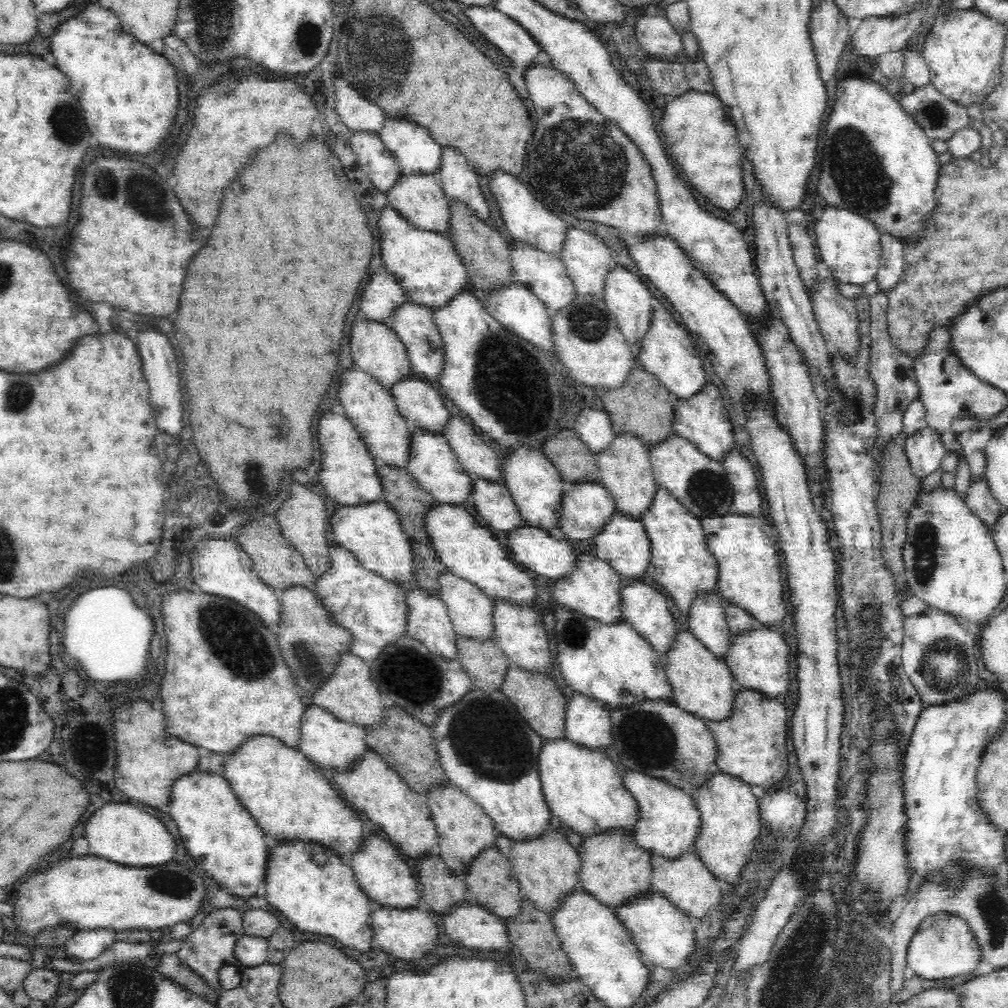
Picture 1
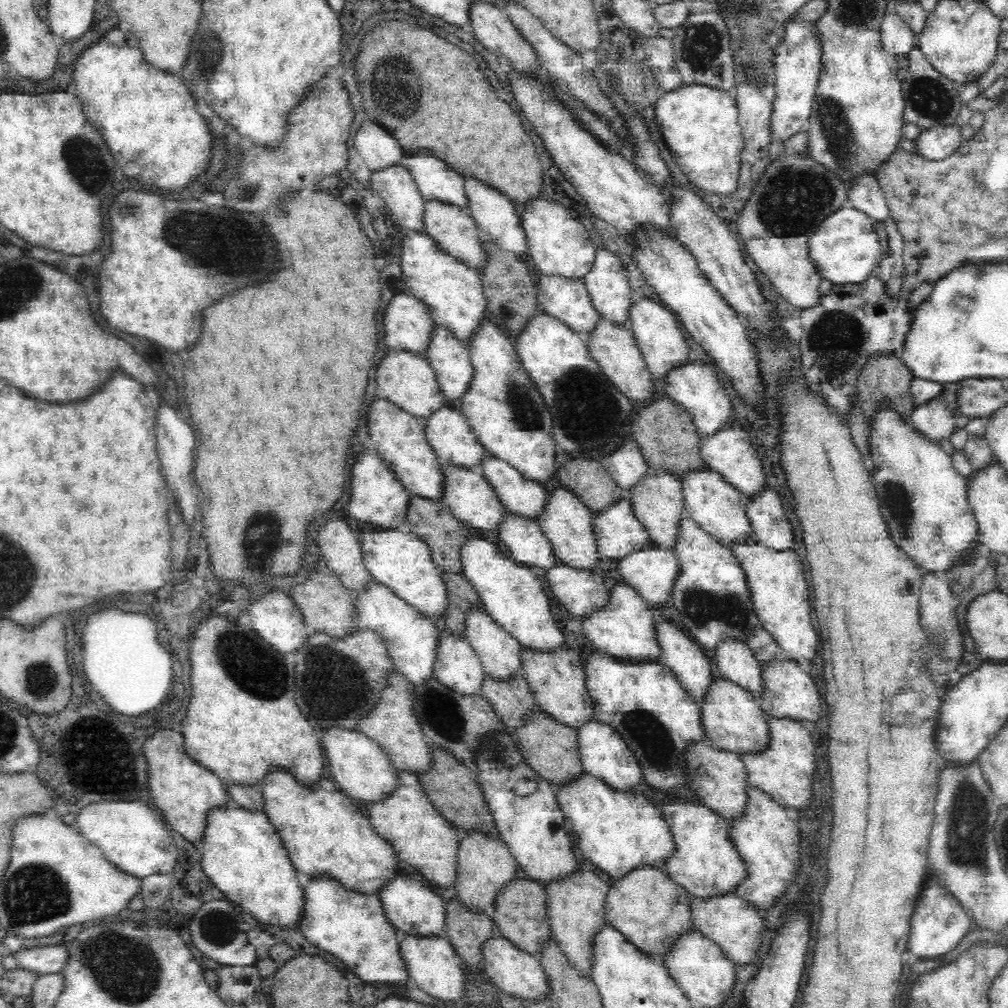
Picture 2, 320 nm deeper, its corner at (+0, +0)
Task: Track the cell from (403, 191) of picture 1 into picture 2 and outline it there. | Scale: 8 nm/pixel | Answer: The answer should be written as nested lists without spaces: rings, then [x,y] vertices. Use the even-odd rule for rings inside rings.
[[[426,199],[423,208],[423,232],[430,235],[445,253],[456,257],[462,264],[479,269],[485,263],[481,245],[483,235],[478,231],[477,224],[470,216],[470,209],[450,204],[446,201]]]

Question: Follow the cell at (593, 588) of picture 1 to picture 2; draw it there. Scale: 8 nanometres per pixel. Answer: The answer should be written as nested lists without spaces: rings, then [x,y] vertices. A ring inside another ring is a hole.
[[[626,583],[614,584],[607,593],[608,600],[604,606],[581,618],[582,630],[586,638],[592,641],[594,648],[622,659],[633,661],[650,659],[665,664],[655,639],[653,608]]]

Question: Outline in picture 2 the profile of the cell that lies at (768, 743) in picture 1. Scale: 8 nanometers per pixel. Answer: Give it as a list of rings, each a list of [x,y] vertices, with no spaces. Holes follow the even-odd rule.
[[[767,715],[768,732],[765,747],[758,752],[739,753],[744,764],[747,784],[759,788],[784,808],[801,811],[812,800],[812,774],[816,768],[815,750],[810,733],[800,721]]]

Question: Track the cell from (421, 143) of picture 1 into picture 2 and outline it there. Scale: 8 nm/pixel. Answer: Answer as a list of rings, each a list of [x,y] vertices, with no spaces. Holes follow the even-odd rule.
[[[404,152],[399,164],[410,171],[424,200],[436,199],[460,207],[467,206],[462,176],[454,172],[446,162],[432,154]]]

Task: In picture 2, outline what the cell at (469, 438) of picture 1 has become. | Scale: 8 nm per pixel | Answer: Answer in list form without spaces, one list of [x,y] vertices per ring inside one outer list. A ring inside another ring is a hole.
[[[486,452],[477,470],[498,496],[500,505],[510,514],[534,518],[547,504],[547,491],[533,479],[526,479],[508,462]]]

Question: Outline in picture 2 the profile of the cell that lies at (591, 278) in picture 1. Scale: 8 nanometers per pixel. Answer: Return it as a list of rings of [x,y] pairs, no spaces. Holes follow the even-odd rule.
[[[596,247],[593,263],[582,281],[600,317],[627,325],[631,289],[624,264],[614,252]]]

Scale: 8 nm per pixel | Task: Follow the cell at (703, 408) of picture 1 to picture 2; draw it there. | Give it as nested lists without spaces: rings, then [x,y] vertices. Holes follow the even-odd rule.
[[[734,420],[720,425],[718,432],[712,436],[702,437],[700,440],[700,457],[705,465],[716,470],[726,482],[734,485],[746,497],[754,496],[765,483],[765,472],[756,449],[752,446],[748,434]]]

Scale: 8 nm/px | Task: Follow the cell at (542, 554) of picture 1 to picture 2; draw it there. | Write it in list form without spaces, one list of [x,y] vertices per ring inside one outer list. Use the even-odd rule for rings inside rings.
[[[566,564],[546,569],[548,588],[556,596],[556,602],[564,604],[570,614],[580,619],[607,603],[608,593],[602,579],[592,569]]]

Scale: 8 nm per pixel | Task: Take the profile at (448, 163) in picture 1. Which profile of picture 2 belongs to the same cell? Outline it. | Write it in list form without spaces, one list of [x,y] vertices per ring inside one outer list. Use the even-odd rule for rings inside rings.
[[[472,176],[464,178],[463,187],[467,198],[467,207],[470,209],[470,216],[477,224],[478,231],[502,250],[515,252],[518,257],[526,259],[526,237],[516,215],[514,203],[498,189],[490,188],[482,180],[476,180]]]

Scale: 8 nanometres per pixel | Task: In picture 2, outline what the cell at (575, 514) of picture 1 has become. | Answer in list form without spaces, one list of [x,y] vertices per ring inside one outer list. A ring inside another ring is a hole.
[[[624,495],[606,509],[592,513],[591,527],[599,556],[619,559],[650,540]]]

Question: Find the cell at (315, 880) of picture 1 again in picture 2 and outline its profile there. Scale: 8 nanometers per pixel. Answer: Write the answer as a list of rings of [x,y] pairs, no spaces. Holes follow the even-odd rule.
[[[328,873],[304,878],[301,883],[302,914],[296,930],[309,943],[342,960],[362,980],[410,983],[406,965],[398,953],[398,933],[386,919],[378,894],[349,889]]]

